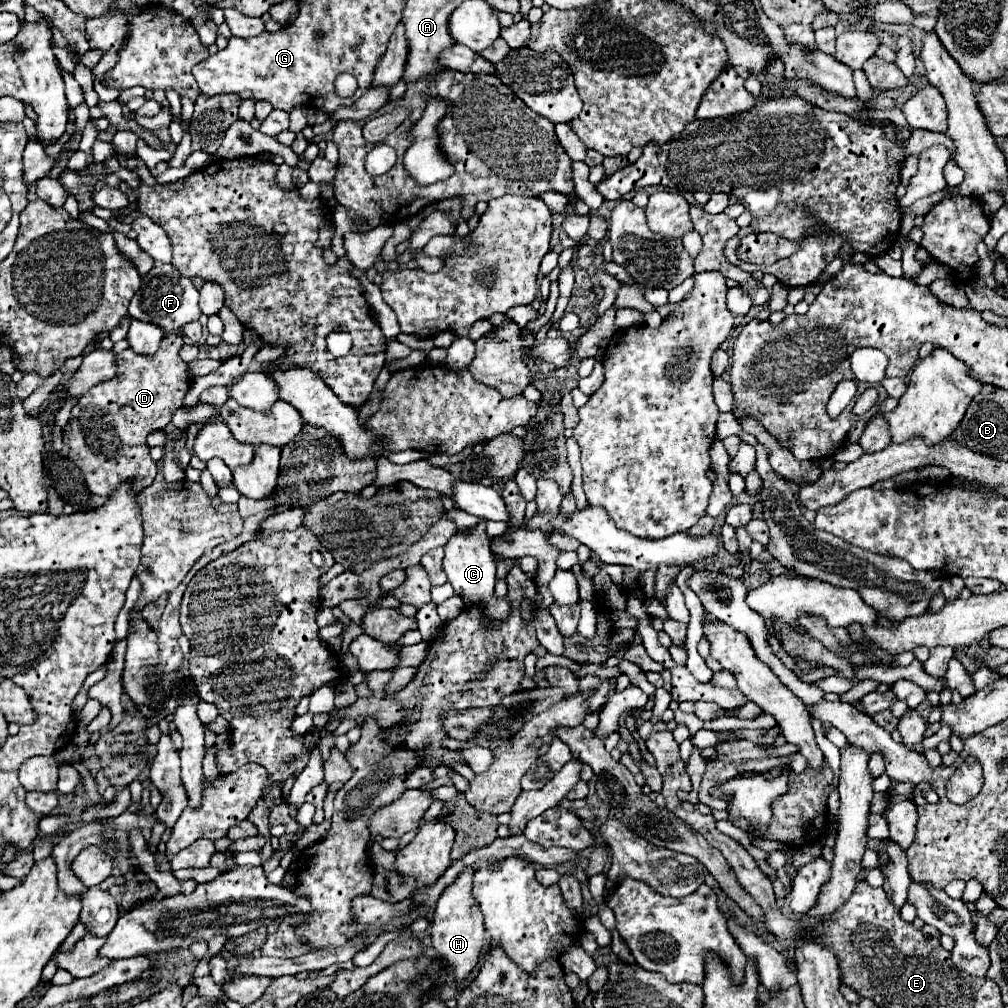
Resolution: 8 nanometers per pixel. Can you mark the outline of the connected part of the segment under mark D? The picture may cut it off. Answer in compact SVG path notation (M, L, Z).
M165 334L161 348L153 356L141 356L127 348L119 354L117 376L113 380L93 386L89 392L79 396L77 404L71 410L71 418L63 430L63 442L71 450L69 460L81 468L85 484L93 494L109 496L115 486L127 478L135 478L141 488L147 488L153 482L157 466L149 456L147 434L153 430L163 430L171 422L171 414L183 404L183 398L191 386L187 364L179 358L179 350L183 348L183 344L185 342L179 334Z

